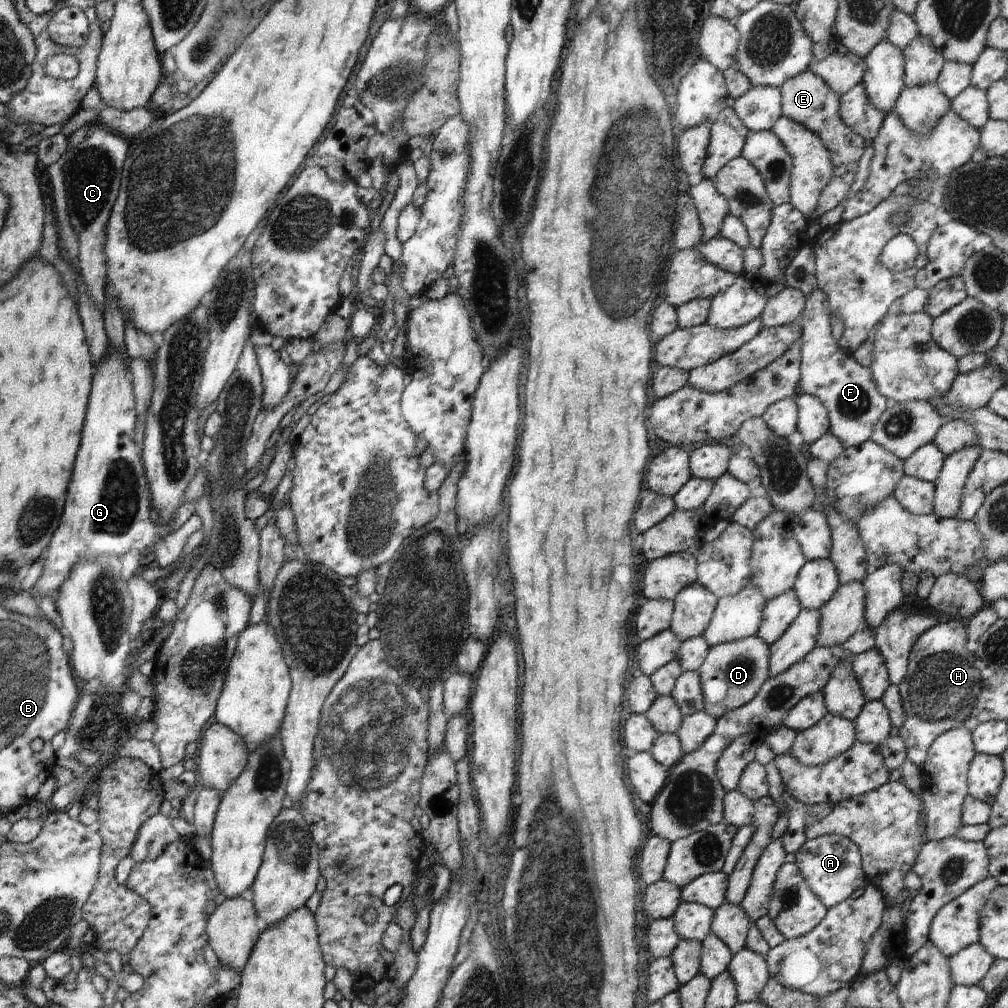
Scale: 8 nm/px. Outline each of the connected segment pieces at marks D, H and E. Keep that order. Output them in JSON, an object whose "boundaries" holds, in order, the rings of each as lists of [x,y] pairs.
{"boundaries":[[[[758,636],[709,648],[706,660],[697,670],[704,697],[704,712],[710,714],[714,720],[718,720],[727,712],[750,705],[764,682],[770,678],[768,664],[770,664],[770,647]]],[[[940,620],[936,626],[923,632],[910,648],[908,666],[904,682],[900,682],[899,693],[902,699],[906,720],[899,730],[910,760],[922,768],[930,744],[947,730],[960,727],[972,714],[978,694],[983,688],[980,665],[976,655],[966,649],[967,625],[963,620]]],[[[809,70],[786,80],[786,82],[780,88],[780,94],[782,99],[781,111],[786,118],[799,122],[802,126],[808,128],[818,135],[818,138],[822,140],[826,150],[830,152],[830,160],[832,160],[832,166],[834,166],[834,172],[832,172],[832,178],[830,182],[824,186],[820,198],[818,198],[818,204],[816,204],[816,214],[814,214],[814,220],[810,222],[807,228],[807,234],[809,239],[816,238],[820,234],[820,218],[826,212],[834,210],[846,196],[848,196],[848,190],[850,186],[856,180],[856,171],[858,168],[859,160],[864,154],[866,147],[865,140],[858,133],[855,133],[851,128],[848,128],[844,121],[840,118],[839,108],[839,94],[836,94],[829,84],[826,84],[825,80],[822,80],[820,76],[816,76]]]]}

